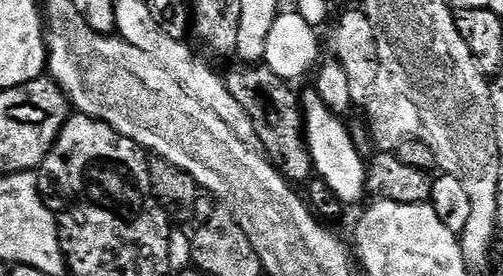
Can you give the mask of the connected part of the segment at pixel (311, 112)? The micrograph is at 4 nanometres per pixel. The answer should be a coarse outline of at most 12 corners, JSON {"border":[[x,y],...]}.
{"border":[[302,93],[314,172],[346,207],[367,196],[362,153],[321,93]]}

